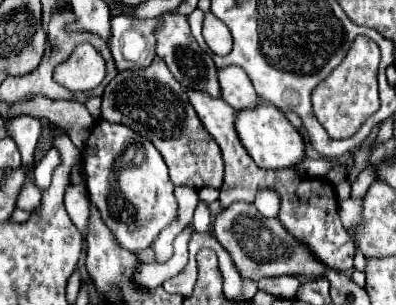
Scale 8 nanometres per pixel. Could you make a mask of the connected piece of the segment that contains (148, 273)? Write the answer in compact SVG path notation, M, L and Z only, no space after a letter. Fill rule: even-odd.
M185 227L173 241L173 257L165 263L155 263L155 265L141 265L135 273L135 281L147 289L159 287L165 279L175 277L185 265L187 265L187 243L193 235L193 227Z

